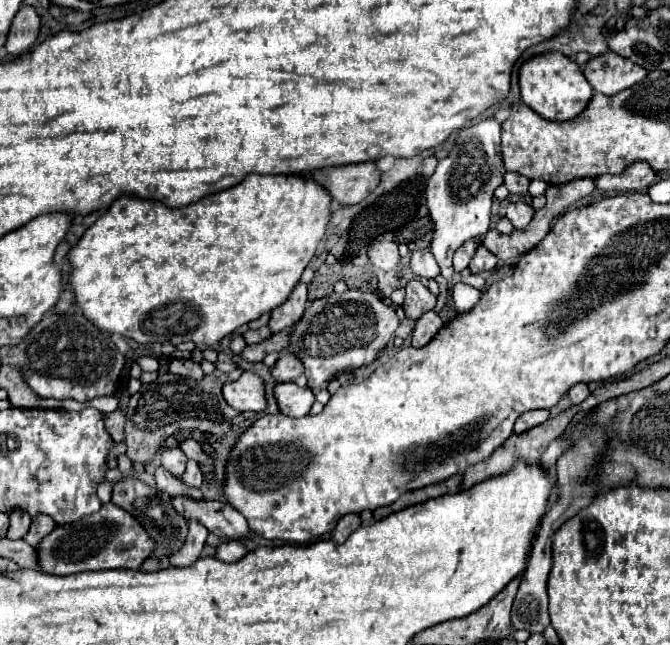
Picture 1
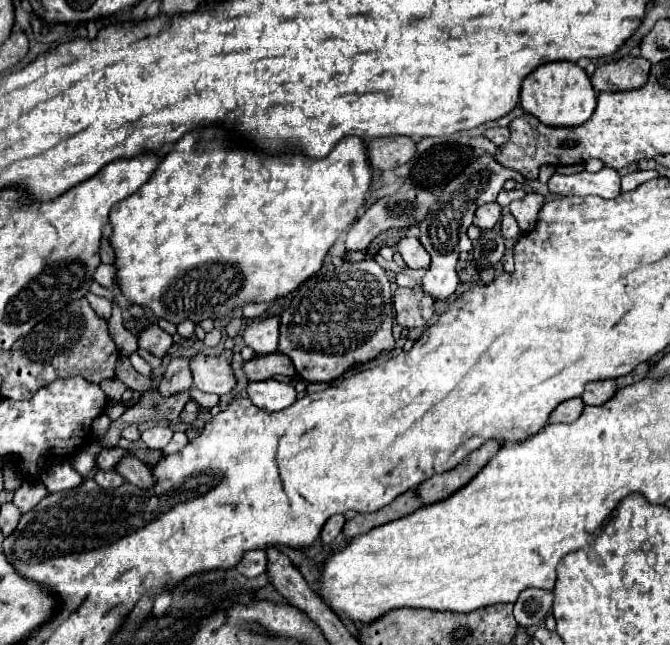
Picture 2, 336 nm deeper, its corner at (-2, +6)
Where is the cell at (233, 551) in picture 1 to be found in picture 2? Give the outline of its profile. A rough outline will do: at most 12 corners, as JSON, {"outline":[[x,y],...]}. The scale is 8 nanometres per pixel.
{"outline":[[263,549],[243,553],[235,569],[245,577],[265,571]]}

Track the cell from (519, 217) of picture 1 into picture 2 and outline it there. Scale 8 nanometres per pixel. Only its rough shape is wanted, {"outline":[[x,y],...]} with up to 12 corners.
{"outline":[[527,193],[509,209],[521,231],[531,231],[543,197]]}

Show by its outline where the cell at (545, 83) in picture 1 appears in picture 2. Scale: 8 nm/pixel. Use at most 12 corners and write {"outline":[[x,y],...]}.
{"outline":[[571,61],[535,69],[521,107],[551,127],[585,123],[597,105]]}

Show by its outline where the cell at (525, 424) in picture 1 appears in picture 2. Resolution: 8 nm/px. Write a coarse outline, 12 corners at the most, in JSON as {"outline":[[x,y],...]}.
{"outline":[[581,397],[557,405],[549,423],[571,423],[583,411]]}

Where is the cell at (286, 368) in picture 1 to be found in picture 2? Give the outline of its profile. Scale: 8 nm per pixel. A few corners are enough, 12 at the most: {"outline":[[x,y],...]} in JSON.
{"outline":[[283,353],[255,355],[245,363],[249,381],[295,375]]}

